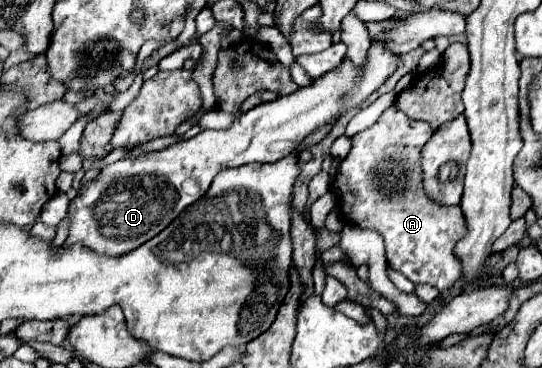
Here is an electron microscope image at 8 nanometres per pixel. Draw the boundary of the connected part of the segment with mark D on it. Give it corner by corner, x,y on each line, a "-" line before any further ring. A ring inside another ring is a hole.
372,41
370,57
362,69
356,69
344,59
334,73
326,73
326,77
312,81
312,87
300,87
292,95
262,103
248,113
242,113
228,129
206,129
196,137
178,141
166,149
148,151
136,159
122,159
102,167
98,177
88,181
70,203
66,247
82,243
96,253
110,257
134,251
166,229
188,205
198,201
222,169
246,163
274,163
292,153
302,143
302,137
310,135
320,125
330,123
334,115
358,107
394,73
396,61
398,57
394,53
384,49
378,41

